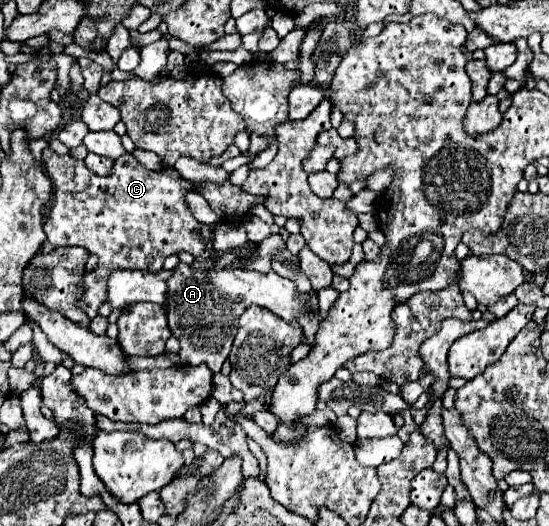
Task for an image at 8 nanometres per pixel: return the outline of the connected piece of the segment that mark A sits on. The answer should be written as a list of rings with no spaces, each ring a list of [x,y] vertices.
[[[187,264],[175,266],[175,276],[169,278],[169,328],[175,338],[181,342],[179,358],[181,364],[197,366],[207,362],[213,372],[221,370],[221,364],[227,360],[233,338],[239,328],[239,316],[251,304],[263,306],[287,322],[295,322],[303,310],[319,312],[317,290],[311,290],[307,298],[299,298],[295,282],[283,278],[275,272],[261,274],[251,270],[193,270]]]

